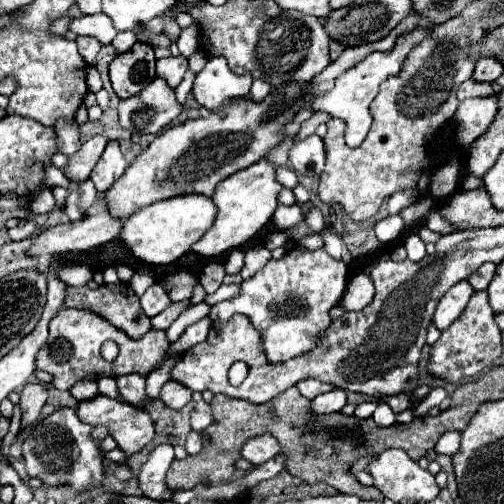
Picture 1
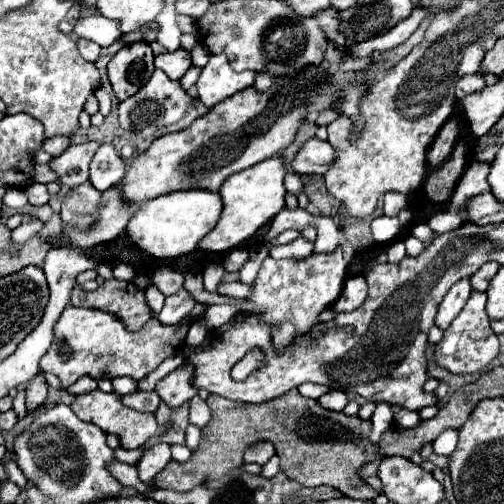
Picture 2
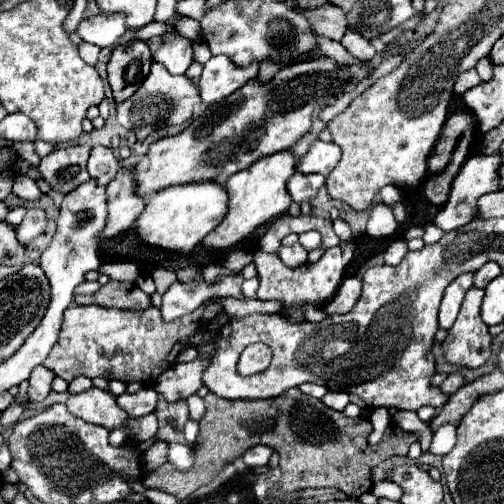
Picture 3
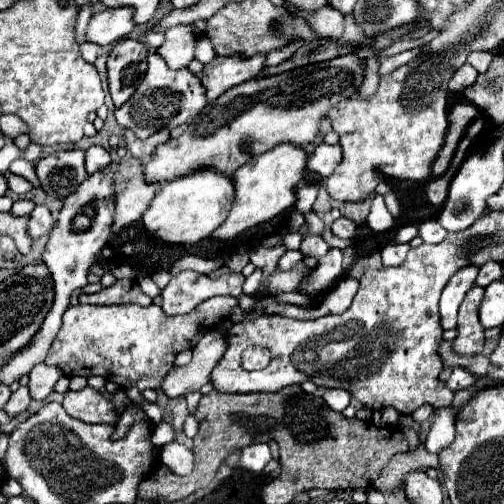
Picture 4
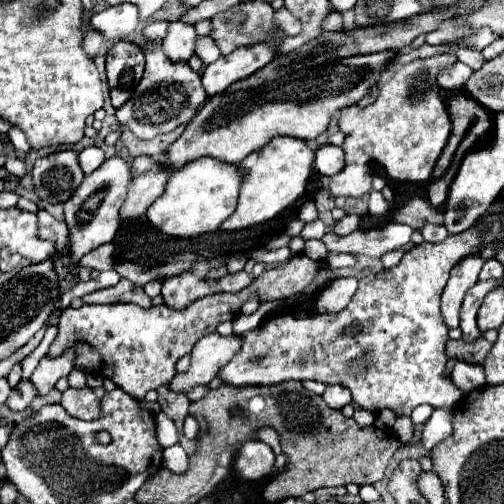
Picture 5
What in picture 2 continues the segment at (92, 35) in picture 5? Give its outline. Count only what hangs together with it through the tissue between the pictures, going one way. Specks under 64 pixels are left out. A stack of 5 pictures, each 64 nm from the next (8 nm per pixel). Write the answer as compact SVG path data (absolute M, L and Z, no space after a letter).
M78 40L78 50L80 50L80 56L88 62L96 62L98 60L98 54L100 54L100 46L90 42L90 40Z

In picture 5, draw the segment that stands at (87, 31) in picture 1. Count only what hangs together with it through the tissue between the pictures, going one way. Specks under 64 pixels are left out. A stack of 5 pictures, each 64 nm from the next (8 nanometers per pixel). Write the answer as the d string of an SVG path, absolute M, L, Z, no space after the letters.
M120 4L120 6L110 6L102 12L92 14L90 26L100 30L108 40L124 40L128 34L136 30L140 22L138 8L134 4Z

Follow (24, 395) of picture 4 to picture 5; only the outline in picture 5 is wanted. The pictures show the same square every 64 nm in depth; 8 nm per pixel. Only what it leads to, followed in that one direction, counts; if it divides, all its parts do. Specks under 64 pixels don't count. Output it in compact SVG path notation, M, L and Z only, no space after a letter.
M20 380L18 386L12 390L12 394L8 396L8 406L10 410L18 412L18 410L24 410L32 404L32 400L38 398L38 390L34 388L34 384L30 380Z

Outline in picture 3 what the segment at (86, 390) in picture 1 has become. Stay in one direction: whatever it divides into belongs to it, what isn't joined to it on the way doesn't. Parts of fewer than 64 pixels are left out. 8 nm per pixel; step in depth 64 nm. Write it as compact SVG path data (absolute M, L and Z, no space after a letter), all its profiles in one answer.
M78 376L78 378L74 378L74 380L70 382L68 392L70 392L70 394L78 394L78 392L84 392L84 390L88 390L88 388L92 388L92 380L86 378L86 376Z

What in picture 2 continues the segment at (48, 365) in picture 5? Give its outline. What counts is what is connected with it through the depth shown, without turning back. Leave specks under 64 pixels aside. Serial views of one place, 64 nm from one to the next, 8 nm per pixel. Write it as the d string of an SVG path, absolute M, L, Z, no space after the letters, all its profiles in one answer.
M38 370L38 374L26 384L26 406L28 406L28 412L36 410L38 406L42 406L46 402L46 396L48 396L48 384L46 384L44 372Z

